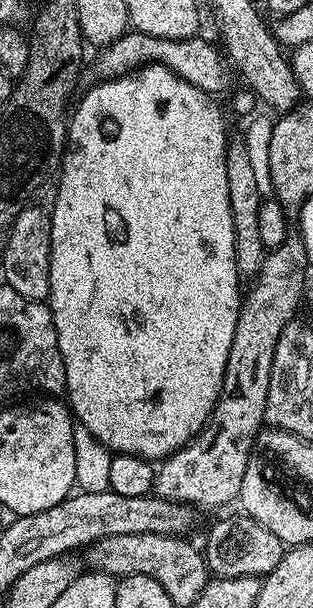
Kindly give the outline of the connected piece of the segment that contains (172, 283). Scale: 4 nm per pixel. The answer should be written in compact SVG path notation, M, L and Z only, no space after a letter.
M151 63L142 66L142 68L137 71L127 73L124 77L106 79L101 83L103 85L98 85L95 89L88 90L86 94L84 94L85 92L81 94L81 97L83 96L82 102L80 102L80 97L68 121L69 145L62 158L60 176L57 178L57 181L59 180L58 198L55 199L54 209L52 208L52 212L50 213L52 255L50 256L50 295L48 304L50 306L50 314L54 320L54 326L56 327L60 355L64 359L64 371L66 372L65 392L67 394L70 393L70 397L68 396L68 404L73 416L76 418L77 424L86 427L100 444L106 446L106 448L114 453L127 453L128 455L145 457L146 460L151 463L158 463L167 457L171 457L178 449L181 449L182 446L189 445L190 440L195 437L202 429L202 426L210 420L210 415L214 411L214 404L218 402L218 398L222 395L222 380L224 379L226 364L228 363L228 353L232 347L232 337L236 335L238 314L244 300L243 290L238 290L240 278L238 276L238 268L236 267L232 207L228 203L228 167L226 166L228 132L226 133L226 117L222 114L221 107L214 102L217 100L215 100L211 94L192 87L192 83L180 79L171 69L166 68L164 65Z

